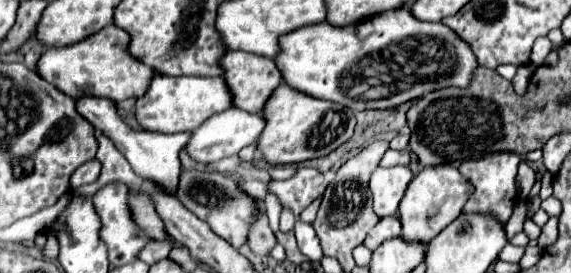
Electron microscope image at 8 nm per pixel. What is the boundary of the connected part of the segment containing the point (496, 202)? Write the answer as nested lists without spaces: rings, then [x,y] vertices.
[[[499,152],[499,154],[489,154],[477,160],[465,160],[459,166],[459,172],[475,186],[473,196],[467,200],[463,212],[489,212],[495,214],[503,224],[509,220],[513,206],[517,202],[517,166],[519,166],[521,158],[519,154],[511,154],[511,152]]]

